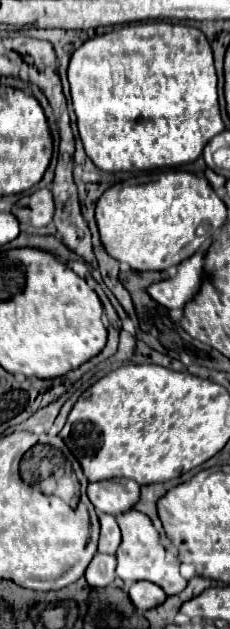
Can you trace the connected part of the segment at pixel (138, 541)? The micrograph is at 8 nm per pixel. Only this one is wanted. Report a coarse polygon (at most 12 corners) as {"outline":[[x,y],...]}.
{"outline":[[128,510],[116,516],[122,542],[116,574],[148,580],[168,596],[188,580],[152,520]]}

